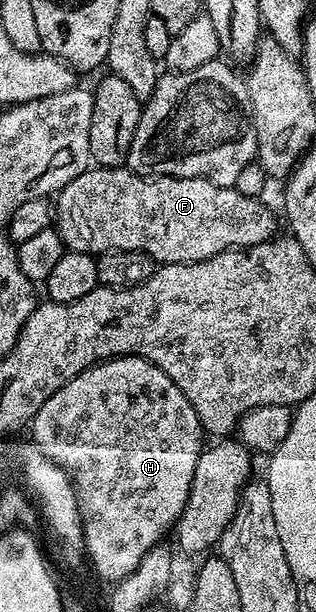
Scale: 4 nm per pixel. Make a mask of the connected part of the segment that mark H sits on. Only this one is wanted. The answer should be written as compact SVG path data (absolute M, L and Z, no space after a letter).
M123 356L112 358L104 362L99 362L97 366L89 366L80 376L68 380L60 392L48 396L44 404L36 412L33 422L29 425L29 437L37 446L43 456L60 467L70 479L74 487L75 499L78 502L79 516L83 530L83 540L85 542L85 557L89 565L109 584L122 582L129 574L136 572L140 560L148 556L148 552L153 546L159 545L166 533L173 531L178 524L178 517L184 512L184 504L188 504L188 492L192 488L192 476L196 472L196 460L200 460L204 449L204 431L200 420L196 416L196 408L188 404L188 396L168 380L168 376L156 364L152 364L146 358L131 358Z

